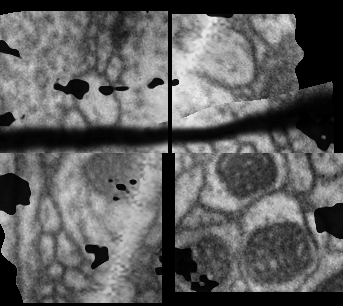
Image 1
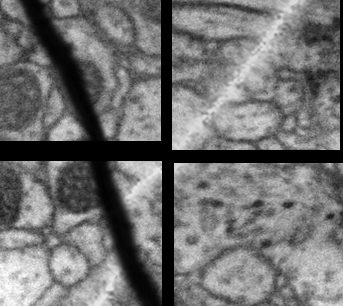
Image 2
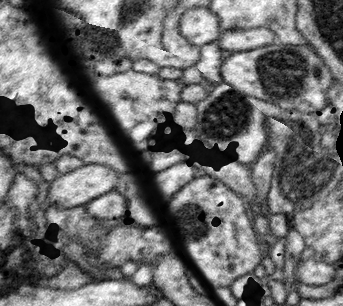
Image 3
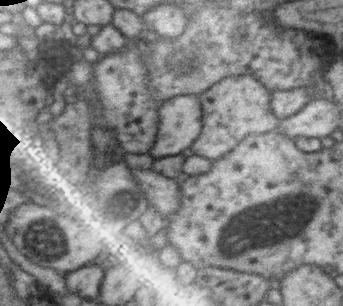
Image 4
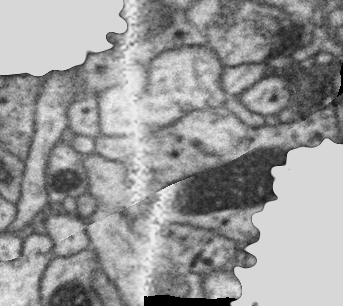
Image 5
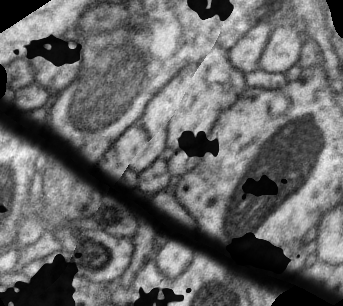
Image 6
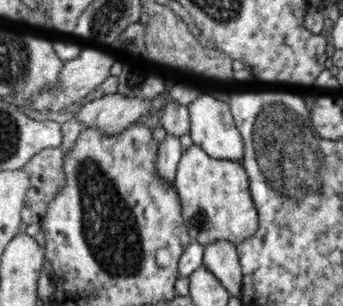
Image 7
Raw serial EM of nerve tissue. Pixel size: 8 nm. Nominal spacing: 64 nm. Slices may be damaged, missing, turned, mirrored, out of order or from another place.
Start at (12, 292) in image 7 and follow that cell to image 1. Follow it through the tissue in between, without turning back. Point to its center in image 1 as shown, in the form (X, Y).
(226, 60)

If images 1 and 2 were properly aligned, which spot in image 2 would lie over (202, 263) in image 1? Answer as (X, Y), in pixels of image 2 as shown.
(12, 93)

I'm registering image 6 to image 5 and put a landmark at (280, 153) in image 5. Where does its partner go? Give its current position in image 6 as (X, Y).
(297, 125)

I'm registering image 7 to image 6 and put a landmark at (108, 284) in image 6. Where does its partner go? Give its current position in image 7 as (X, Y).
(73, 24)

